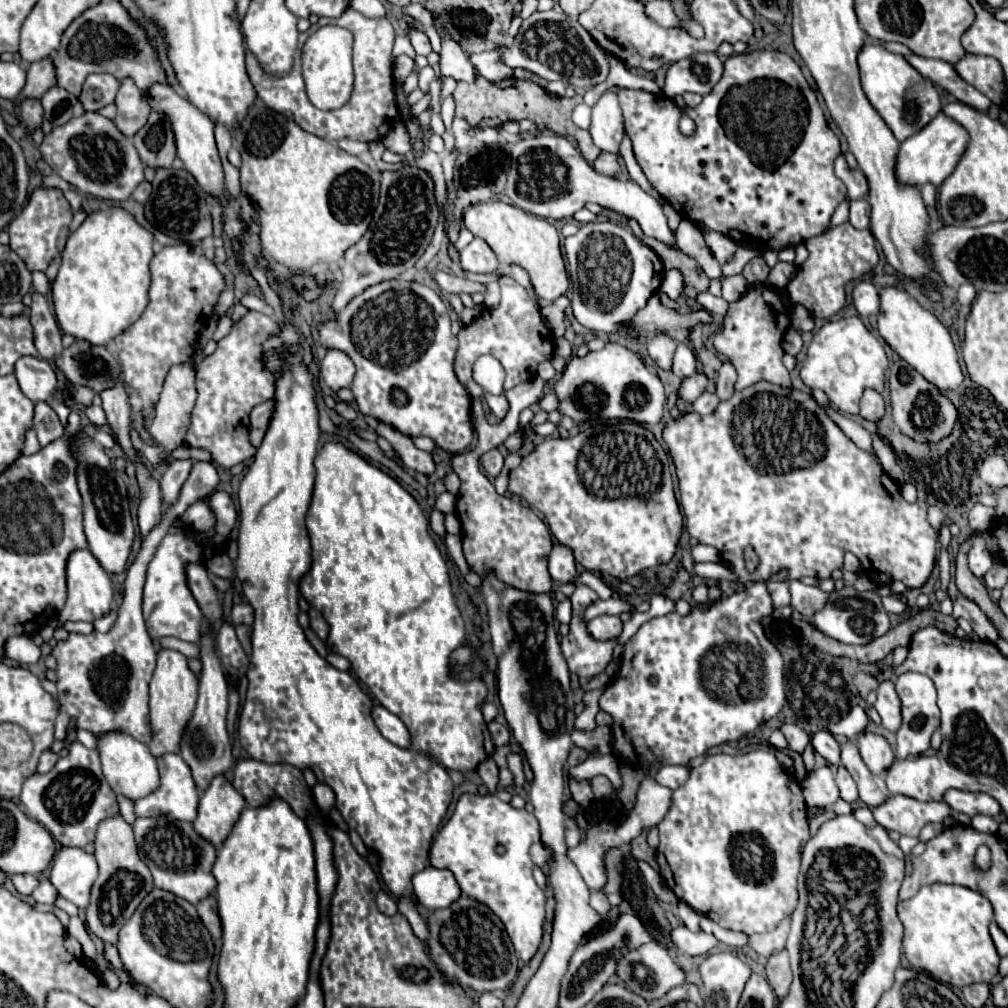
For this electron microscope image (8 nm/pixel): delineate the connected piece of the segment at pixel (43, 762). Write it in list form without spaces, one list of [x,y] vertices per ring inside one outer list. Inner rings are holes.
[[[47,750],[47,752],[43,752],[41,754],[41,758],[39,758],[39,766],[37,766],[37,772],[39,774],[47,774],[53,766],[55,766],[55,762],[57,762],[57,754],[53,754],[51,750]]]

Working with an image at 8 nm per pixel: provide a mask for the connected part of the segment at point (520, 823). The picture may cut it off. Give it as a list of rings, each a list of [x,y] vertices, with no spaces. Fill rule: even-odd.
[[[461,794],[457,806],[447,820],[447,824],[439,830],[433,846],[431,846],[431,866],[447,868],[455,874],[459,886],[467,896],[475,896],[475,900],[487,904],[505,924],[507,934],[519,954],[519,958],[527,964],[539,948],[543,938],[543,920],[545,920],[545,894],[533,880],[533,862],[529,858],[529,846],[539,842],[539,824],[535,816],[527,810],[517,810],[507,802],[501,802],[497,796],[481,796],[481,794]],[[497,846],[505,848],[505,854],[497,854]]]

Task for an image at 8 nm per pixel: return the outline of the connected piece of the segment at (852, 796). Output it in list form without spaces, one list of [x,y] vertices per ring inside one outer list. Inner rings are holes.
[[[839,766],[839,772],[837,772],[837,786],[839,786],[839,792],[841,792],[843,800],[855,802],[859,798],[857,784],[855,784],[855,780],[849,776],[849,772],[843,766]]]

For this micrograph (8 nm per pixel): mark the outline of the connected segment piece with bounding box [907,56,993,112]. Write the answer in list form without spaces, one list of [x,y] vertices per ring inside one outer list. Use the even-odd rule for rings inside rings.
[[[907,56],[907,60],[911,60],[911,64],[921,72],[921,76],[927,76],[935,86],[941,86],[943,90],[953,94],[959,102],[981,112],[987,112],[993,106],[985,94],[975,90],[955,72],[953,64],[945,60],[933,60],[933,58],[929,60],[921,56]]]

